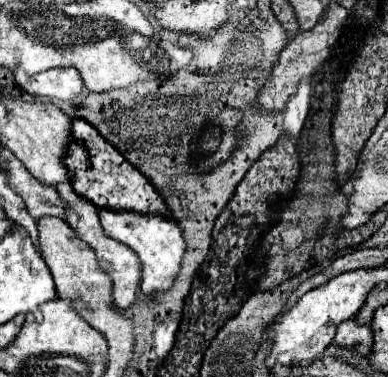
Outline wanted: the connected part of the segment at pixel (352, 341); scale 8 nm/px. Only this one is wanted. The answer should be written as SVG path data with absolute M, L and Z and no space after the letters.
M349 319L339 325L333 345L353 349L357 357L365 357L371 351L371 329L369 325L359 325L355 319Z

